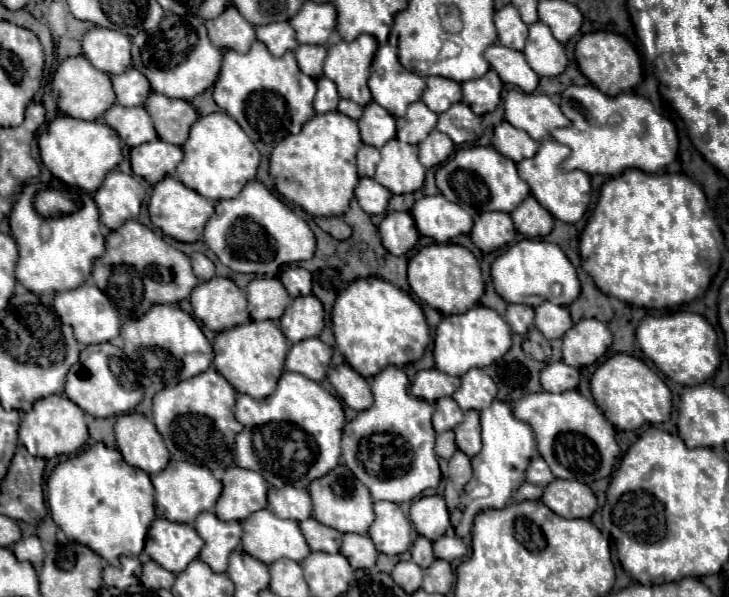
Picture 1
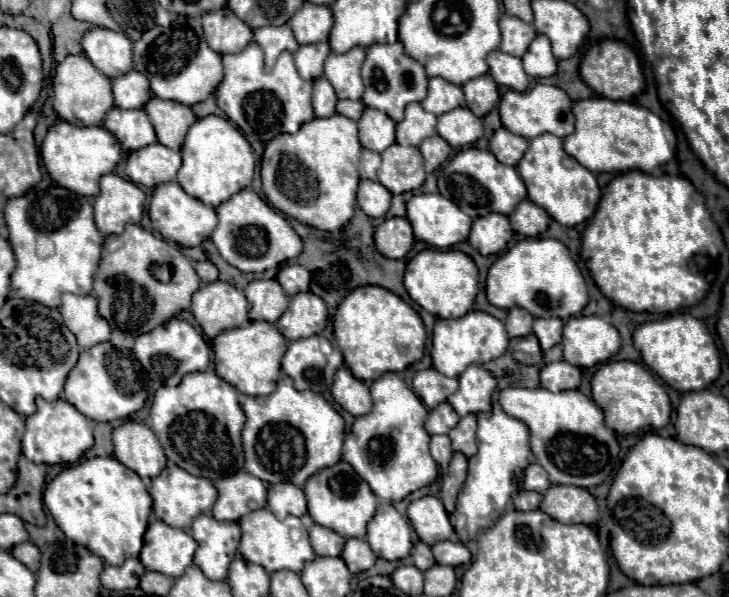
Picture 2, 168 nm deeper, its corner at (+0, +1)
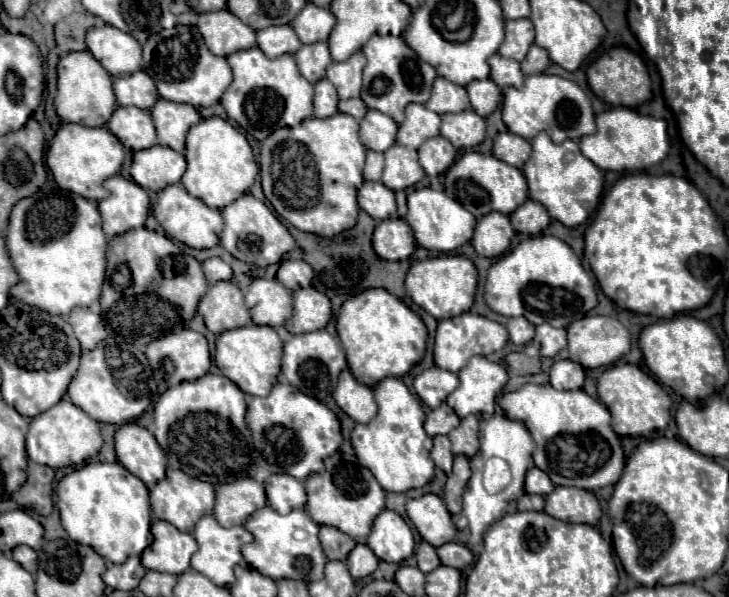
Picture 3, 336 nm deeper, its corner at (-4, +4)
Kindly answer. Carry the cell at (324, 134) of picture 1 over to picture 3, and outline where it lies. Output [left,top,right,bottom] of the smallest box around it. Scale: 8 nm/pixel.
[260,114,366,236]

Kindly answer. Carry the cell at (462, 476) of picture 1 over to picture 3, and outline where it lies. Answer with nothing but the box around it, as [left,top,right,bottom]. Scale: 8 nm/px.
[444,456,470,514]

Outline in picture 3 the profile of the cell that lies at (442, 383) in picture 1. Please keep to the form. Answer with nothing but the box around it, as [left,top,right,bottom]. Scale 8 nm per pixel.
[414,366,460,408]

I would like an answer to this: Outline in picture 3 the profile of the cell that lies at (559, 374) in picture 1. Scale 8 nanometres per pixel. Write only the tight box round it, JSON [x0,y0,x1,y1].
[550,360,584,390]

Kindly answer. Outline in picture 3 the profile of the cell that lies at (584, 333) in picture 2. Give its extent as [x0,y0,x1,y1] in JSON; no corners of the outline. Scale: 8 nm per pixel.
[568,316,630,368]

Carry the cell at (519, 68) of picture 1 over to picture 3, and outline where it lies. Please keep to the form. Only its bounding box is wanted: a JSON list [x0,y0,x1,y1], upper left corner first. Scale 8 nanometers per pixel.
[488,54,524,88]

